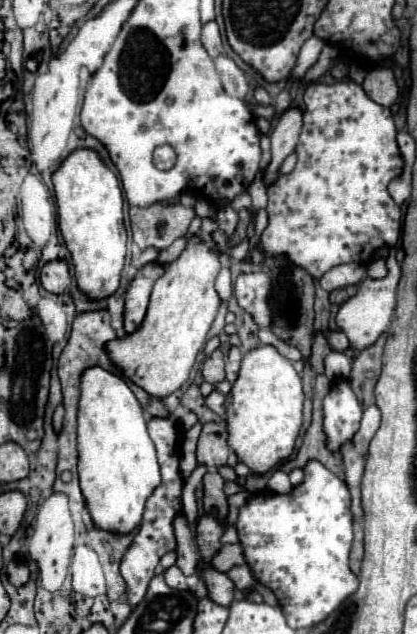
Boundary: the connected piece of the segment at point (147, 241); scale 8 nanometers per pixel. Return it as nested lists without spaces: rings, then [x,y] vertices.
[[[155,202],[147,208],[131,206],[129,216],[133,242],[141,250],[155,248],[161,252],[169,248],[173,240],[187,234],[195,210],[179,202]]]

